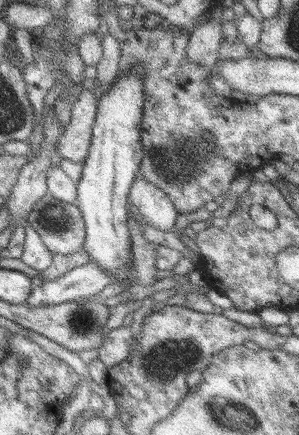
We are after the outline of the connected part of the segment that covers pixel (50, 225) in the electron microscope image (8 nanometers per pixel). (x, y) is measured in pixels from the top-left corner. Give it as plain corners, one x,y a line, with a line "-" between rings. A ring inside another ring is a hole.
49,194
44,195
29,213
27,224
40,235
42,242
52,254
69,255
77,252
79,248
84,248
86,230
76,205
62,203

